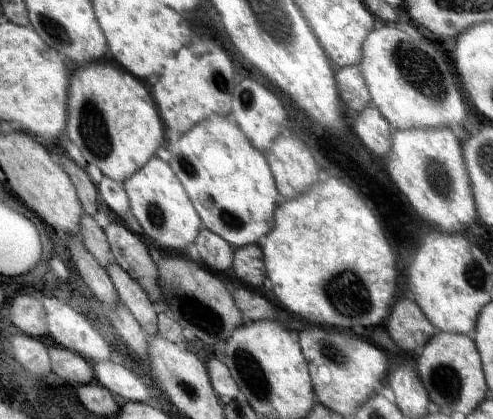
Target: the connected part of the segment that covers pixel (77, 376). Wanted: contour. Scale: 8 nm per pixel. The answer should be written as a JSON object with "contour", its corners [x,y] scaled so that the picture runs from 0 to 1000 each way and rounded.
{"contour":[[[101,828],[101,871],[138,914],[183,914],[191,905],[185,866],[132,828]]]}

